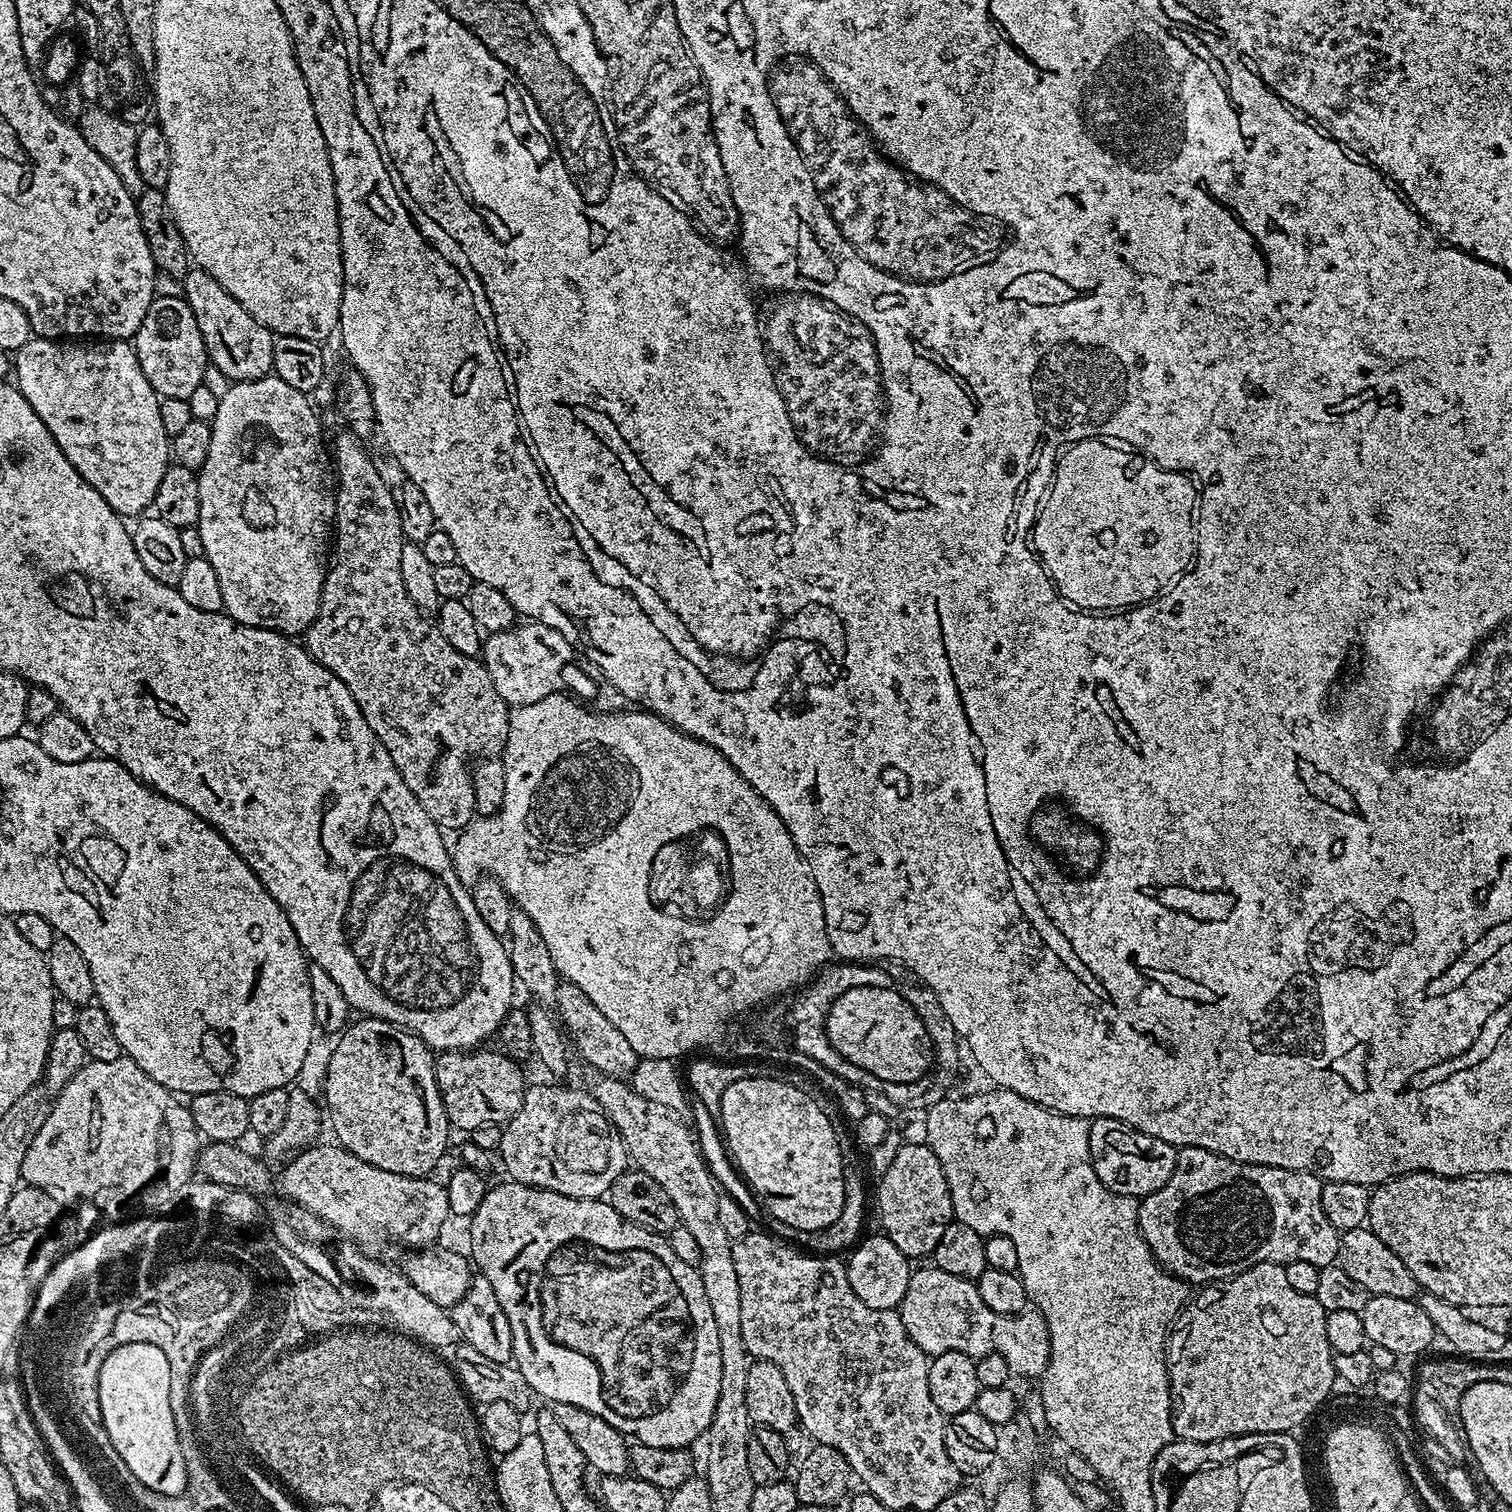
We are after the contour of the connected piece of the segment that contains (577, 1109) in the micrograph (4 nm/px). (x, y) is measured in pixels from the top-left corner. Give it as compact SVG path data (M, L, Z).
M563 1083L536 1084L525 1087L522 1106L516 1116L503 1125L504 1133L498 1149L498 1160L504 1163L511 1179L531 1188L545 1188L579 1200L598 1200L607 1197L611 1184L630 1164L628 1150L616 1127L602 1110L602 1106L583 1087L563 1088Z

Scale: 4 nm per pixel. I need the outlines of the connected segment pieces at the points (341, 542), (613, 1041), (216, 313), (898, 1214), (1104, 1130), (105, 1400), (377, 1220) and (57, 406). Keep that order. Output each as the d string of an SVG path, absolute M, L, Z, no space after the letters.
M341 430L336 436L334 464L338 469L338 479L334 489L336 494L334 559L331 561L324 578L320 609L312 625L309 626L307 632L303 633L302 640L308 652L316 659L317 664L326 666L338 678L342 678L342 682L346 682L346 690L350 690L354 702L358 702L370 730L374 730L376 740L382 742L386 747L402 782L406 782L406 786L410 786L410 790L418 798L418 802L422 802L422 810L426 810L426 814L430 814L430 818L435 824L439 824L441 829L456 828L455 830L460 830L469 823L474 812L470 761L473 758L496 758L503 753L506 738L510 734L510 706L504 701L502 694L498 694L498 690L494 690L490 674L484 669L483 659L458 654L458 650L454 650L454 646L450 646L450 642L446 642L446 638L442 638L440 627L425 613L420 612L418 606L414 606L414 602L410 602L410 598L406 594L406 586L402 586L402 546L406 541L402 534L402 522L400 521L400 511L396 505L396 497L393 489L391 487L388 489L387 482L380 477L375 462L364 453L364 448L360 444L363 444L361 437L355 436L347 430Z
M567 982L560 983L554 1008L556 1012L560 1011L559 1021L575 1055L577 1052L585 1060L583 1063L587 1067L596 1068L599 1072L617 1078L627 1077L634 1072L638 1063L634 1046L630 1046L630 1041L622 1035L622 1030L618 1030L618 1026L614 1026L614 1022L610 1022L610 1018L606 1018L606 1014L602 1014L602 1010L598 1010L598 1006L594 1006L594 1002L590 1002L590 998L586 998L586 994L578 990L578 986Z
M189 267L182 281L184 301L194 310L194 318L198 322L198 330L202 330L202 342L208 351L208 359L213 369L217 368L228 382L241 380L257 380L272 372L272 341L274 334L266 326L262 326L210 274L200 268Z
M920 1142L920 1144L901 1143L894 1162L890 1162L886 1174L878 1177L877 1184L880 1185L876 1188L876 1212L880 1215L881 1226L884 1227L881 1228L883 1235L887 1236L890 1242L894 1242L894 1246L898 1246L898 1250L902 1250L904 1256L909 1258L931 1257L933 1250L938 1246L938 1238L942 1238L946 1226L953 1223L954 1220L946 1174L934 1154L934 1150L924 1142Z
M1101 1116L1090 1123L1090 1158L1094 1174L1098 1174L1102 1186L1123 1196L1143 1198L1154 1194L1154 1190L1162 1190L1162 1186L1170 1182L1170 1174L1174 1174L1177 1151L1176 1145L1142 1134L1114 1118Z
M146 1342L118 1345L102 1362L98 1399L101 1424L126 1471L158 1494L185 1495L187 1468L170 1410L170 1362L166 1362L166 1354Z
M317 1142L303 1150L297 1151L295 1155L291 1157L292 1160L284 1169L281 1170L280 1176L278 1172L278 1188L280 1184L281 1197L287 1198L291 1203L300 1204L306 1210L310 1210L314 1214L321 1216L326 1222L330 1222L339 1232L343 1232L349 1240L359 1242L361 1245L368 1246L375 1236L389 1236L392 1240L397 1240L400 1244L409 1244L407 1247L412 1250L419 1250L425 1246L431 1245L432 1240L440 1231L444 1228L444 1223L450 1220L450 1213L448 1211L448 1203L446 1202L446 1190L444 1184L441 1181L432 1179L436 1178L421 1178L419 1176L403 1176L402 1174L394 1174L390 1170L378 1170L378 1166L370 1166L370 1162L362 1162L362 1158L358 1158L354 1154L350 1154L341 1148L339 1143L331 1142L332 1144L323 1144L323 1142Z
M33 338L14 353L14 383L26 402L34 406L34 414L46 422L46 430L50 430L74 470L106 498L119 516L136 518L153 507L162 476L170 465L170 437L162 427L161 397L146 382L146 374L138 366L136 349L129 341Z

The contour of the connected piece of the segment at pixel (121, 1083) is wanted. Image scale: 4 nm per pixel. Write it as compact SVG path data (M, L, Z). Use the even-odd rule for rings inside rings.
M121 1058L114 1062L98 1062L88 1060L66 1082L66 1086L61 1092L55 1093L51 1101L46 1122L42 1122L42 1130L34 1134L34 1142L26 1150L26 1158L22 1158L22 1170L20 1171L21 1181L25 1185L34 1188L43 1188L45 1192L55 1194L65 1205L68 1204L76 1211L76 1220L87 1230L95 1229L105 1222L120 1222L125 1218L131 1217L141 1208L141 1213L152 1214L155 1208L160 1208L168 1199L175 1197L186 1186L189 1180L193 1179L194 1173L198 1168L198 1153L202 1147L201 1137L194 1126L194 1118L189 1114L187 1107L183 1103L179 1104L177 1097L168 1089L163 1088L154 1078L150 1078L140 1069L133 1060Z

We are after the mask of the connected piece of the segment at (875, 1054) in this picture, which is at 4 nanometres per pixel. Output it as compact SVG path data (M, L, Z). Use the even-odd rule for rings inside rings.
M858 986L847 990L830 1006L827 1020L824 1023L824 1033L829 1038L830 1046L854 1064L868 1071L876 1078L886 1082L913 1082L922 1078L932 1068L933 1048L930 1035L926 1032L924 1017L919 1011L912 1009L908 1000L903 1000L896 993L895 987L879 988L878 986Z

